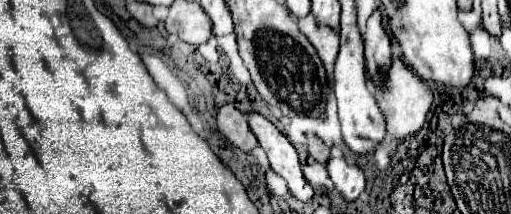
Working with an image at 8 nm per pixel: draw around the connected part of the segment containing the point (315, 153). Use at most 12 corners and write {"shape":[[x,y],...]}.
{"shape":[[307,133],[307,151],[319,163],[329,159],[329,147],[313,133]]}

